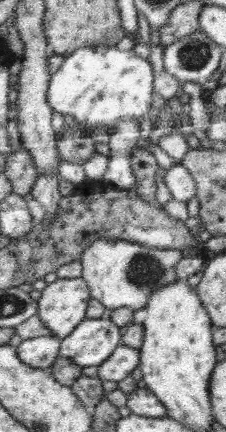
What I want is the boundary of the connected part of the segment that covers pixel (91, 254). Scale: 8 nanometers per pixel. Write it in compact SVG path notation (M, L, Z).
M105 238L89 244L83 258L80 276L88 284L93 299L98 300L107 309L105 317L117 308L145 308L149 298L157 288L177 282L176 268L183 259L182 252L171 249L157 249L141 246L127 240L107 240Z

